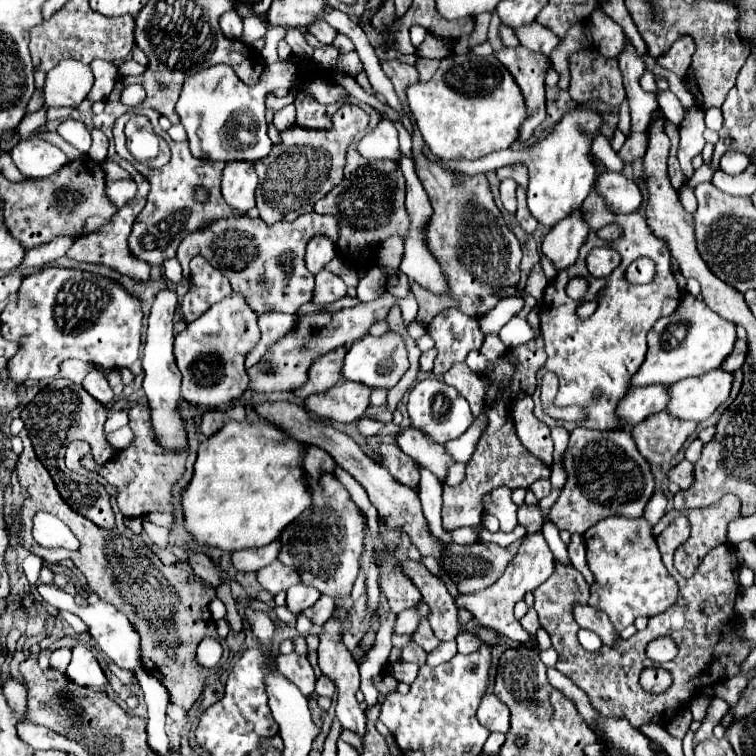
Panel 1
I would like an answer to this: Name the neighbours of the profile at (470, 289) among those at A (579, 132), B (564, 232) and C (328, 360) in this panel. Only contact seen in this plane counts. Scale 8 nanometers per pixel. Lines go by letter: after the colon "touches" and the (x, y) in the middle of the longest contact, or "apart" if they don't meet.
A: touches (460, 170)
B: apart
C: apart

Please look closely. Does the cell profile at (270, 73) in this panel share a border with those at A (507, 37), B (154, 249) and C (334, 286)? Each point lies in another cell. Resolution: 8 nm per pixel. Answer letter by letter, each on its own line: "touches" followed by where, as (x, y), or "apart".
A: apart
B: touches (202, 157)
C: apart

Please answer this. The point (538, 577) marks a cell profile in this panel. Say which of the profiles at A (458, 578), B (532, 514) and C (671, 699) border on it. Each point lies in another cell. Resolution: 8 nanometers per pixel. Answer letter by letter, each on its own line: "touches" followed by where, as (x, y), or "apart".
A: touches (498, 579)
B: touches (533, 531)
C: touches (547, 578)

